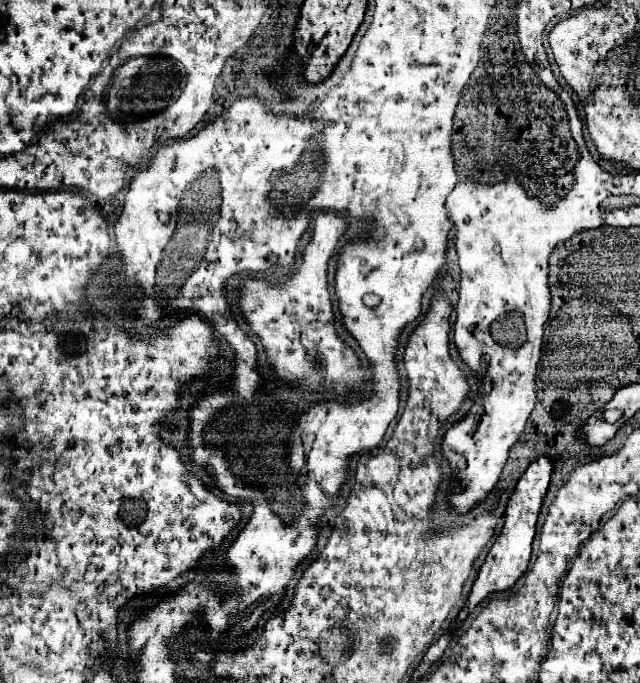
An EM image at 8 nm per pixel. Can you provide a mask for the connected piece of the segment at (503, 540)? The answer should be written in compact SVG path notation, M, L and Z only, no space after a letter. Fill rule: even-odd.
M539 456L537 460L533 460L527 470L523 472L523 476L517 480L517 486L507 502L507 510L505 510L505 524L501 528L501 534L497 536L495 544L491 546L479 574L477 580L473 582L467 606L473 610L483 598L487 598L491 592L504 591L515 582L517 578L527 570L529 566L529 558L531 558L531 544L533 544L533 536L535 536L535 524L537 524L537 516L539 516L539 508L541 508L541 500L549 488L549 480L551 480L551 472L555 468L555 458L551 456Z

